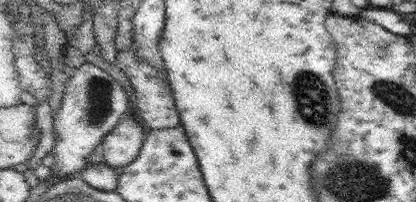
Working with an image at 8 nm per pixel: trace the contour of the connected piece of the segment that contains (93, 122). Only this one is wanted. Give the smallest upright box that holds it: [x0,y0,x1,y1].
[54,62,133,175]

